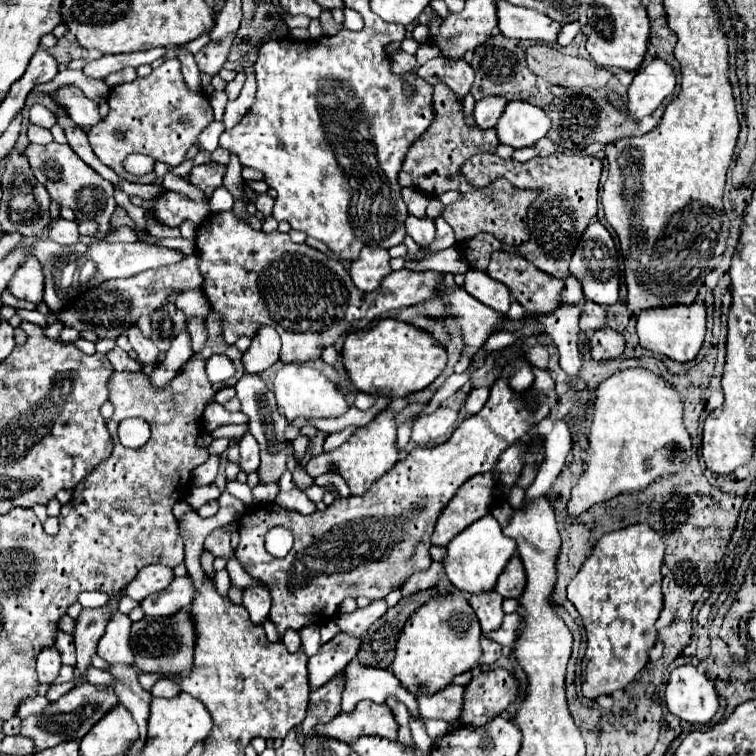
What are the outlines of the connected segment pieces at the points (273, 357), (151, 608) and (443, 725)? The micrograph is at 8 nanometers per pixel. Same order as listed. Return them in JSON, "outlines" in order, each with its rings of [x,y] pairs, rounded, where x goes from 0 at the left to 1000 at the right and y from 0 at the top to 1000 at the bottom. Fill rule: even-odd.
{"outlines":[[[[347,433],[347,438],[341,438],[341,443],[333,448],[331,462],[320,470],[323,491],[325,493],[352,491],[357,483],[368,478],[368,467],[370,467],[368,440],[357,433]]],[[[235,763],[230,766],[217,782],[206,784],[204,790],[193,790],[188,800],[193,813],[204,816],[228,816],[238,806],[246,806],[251,800],[251,792],[257,790],[257,776],[251,771],[251,763]]],[[[563,954],[563,964],[566,964],[566,972],[574,980],[574,978],[579,978],[579,972],[590,972],[593,956],[590,954]]]]}

